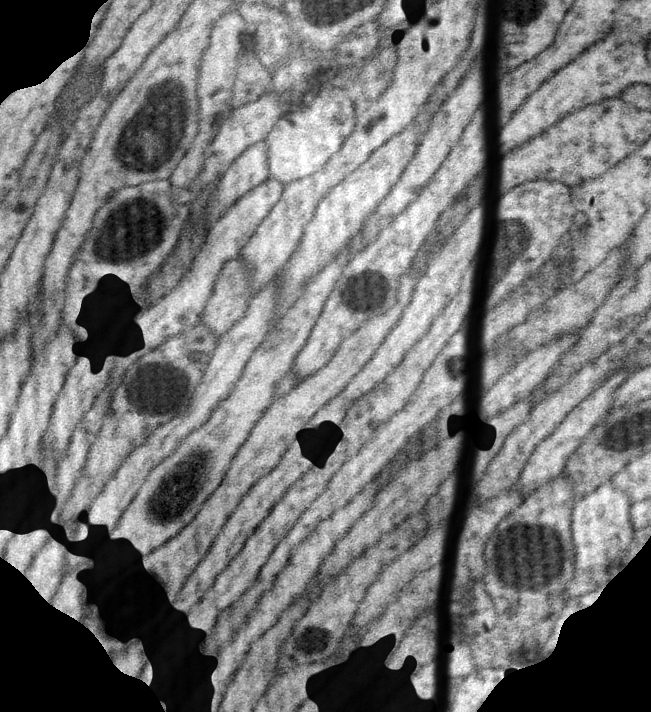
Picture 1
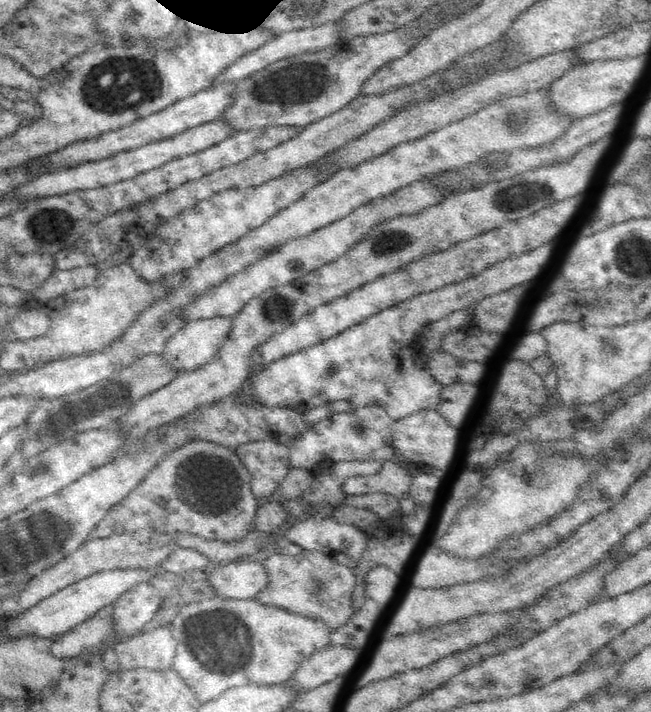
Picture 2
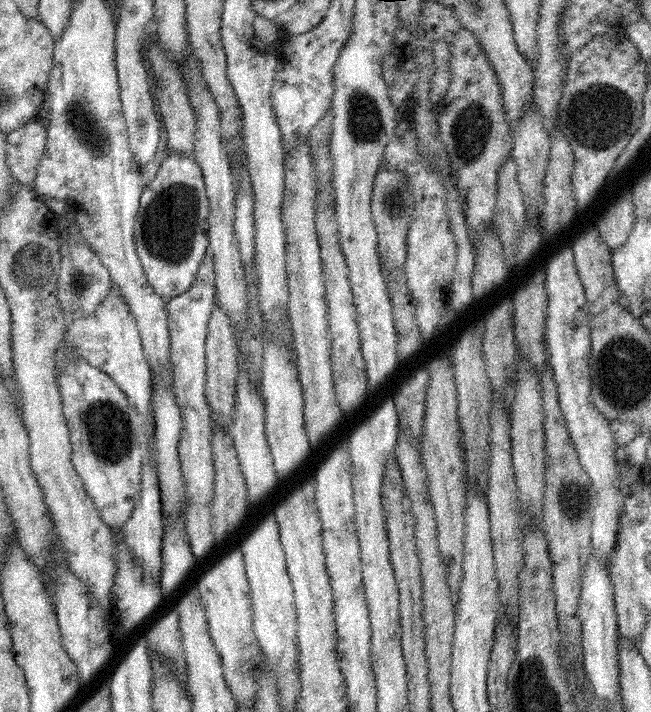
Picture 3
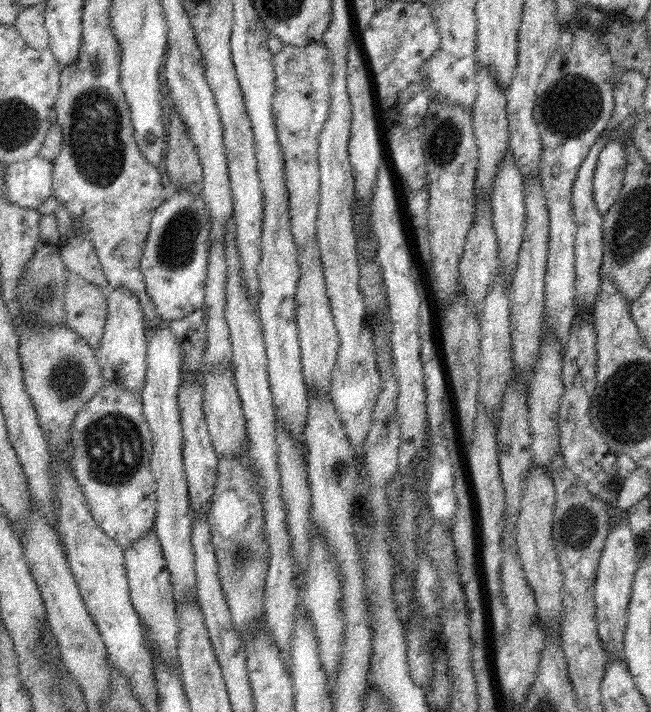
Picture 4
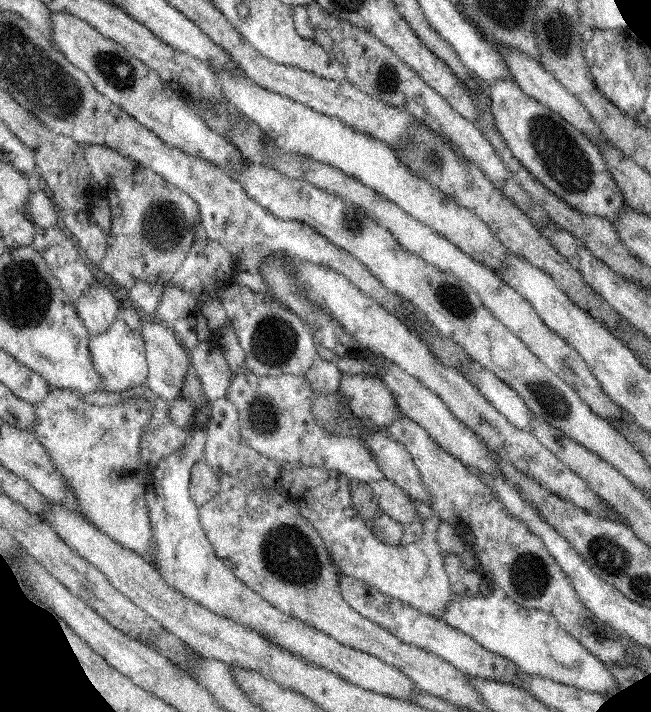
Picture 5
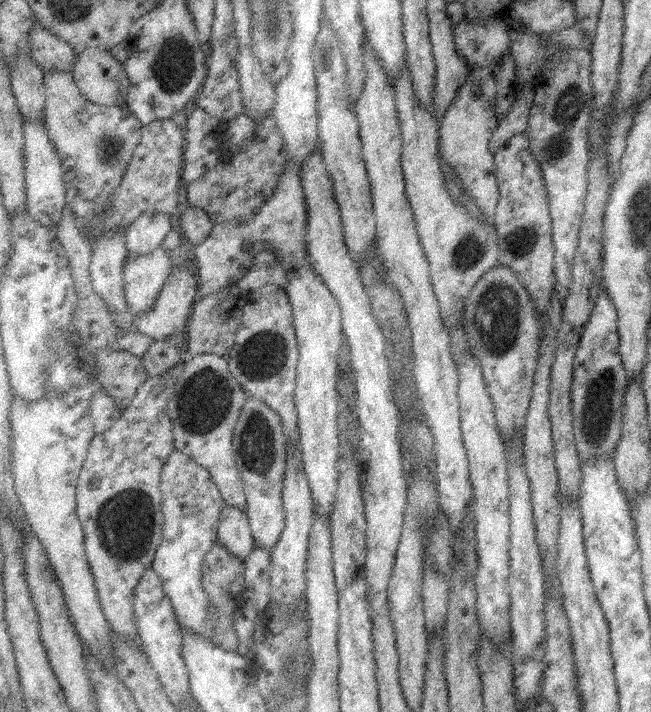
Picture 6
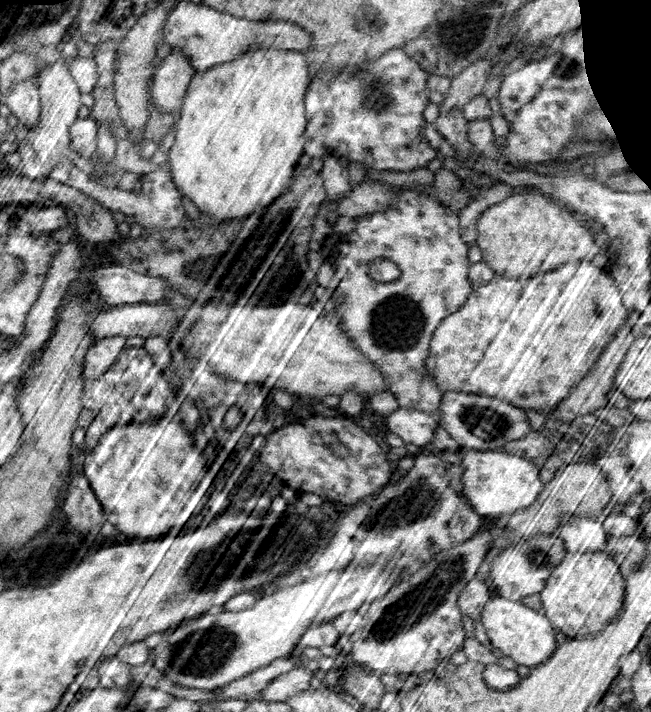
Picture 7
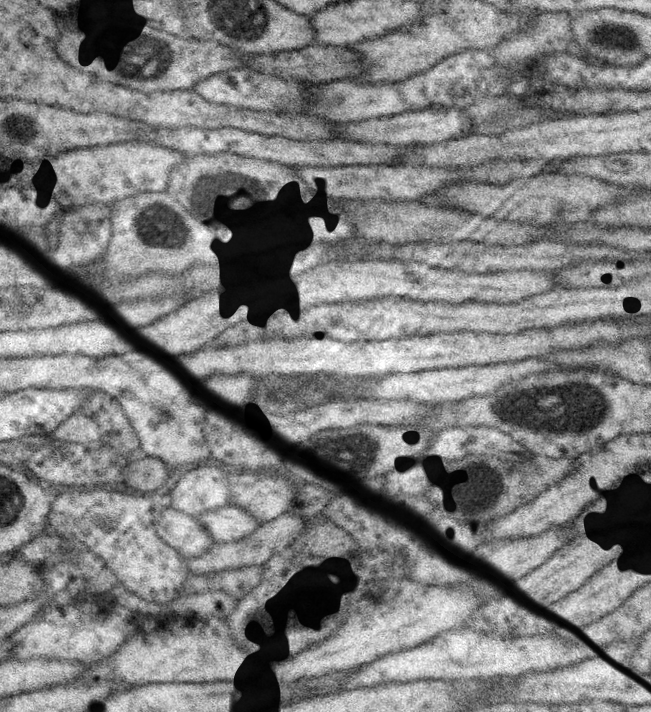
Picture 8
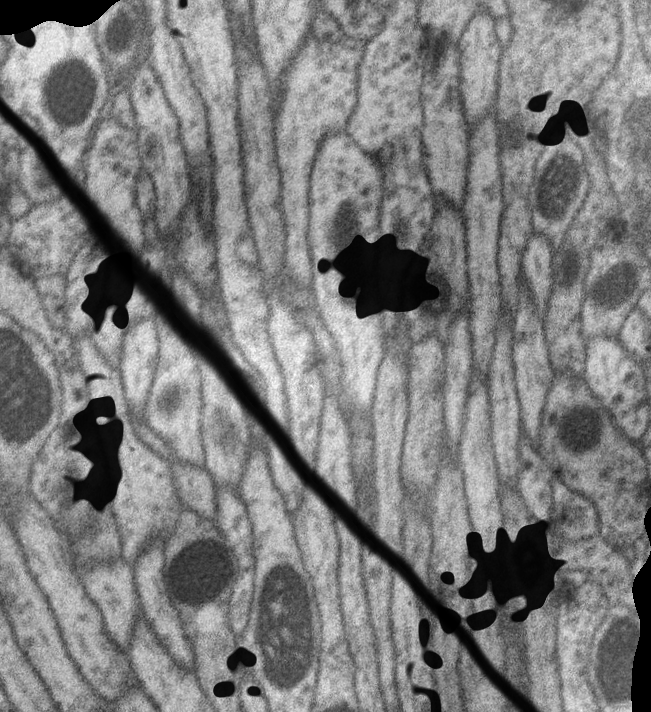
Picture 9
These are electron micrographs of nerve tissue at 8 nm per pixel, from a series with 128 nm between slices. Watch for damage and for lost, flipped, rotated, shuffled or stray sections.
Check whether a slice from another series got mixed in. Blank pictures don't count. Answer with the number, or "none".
7

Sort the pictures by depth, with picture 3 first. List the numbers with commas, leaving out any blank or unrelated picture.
3, 4, 1, 9, 8, 6, 5, 2

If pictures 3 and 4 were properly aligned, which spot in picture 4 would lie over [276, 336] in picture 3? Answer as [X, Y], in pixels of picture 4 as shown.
[277, 340]

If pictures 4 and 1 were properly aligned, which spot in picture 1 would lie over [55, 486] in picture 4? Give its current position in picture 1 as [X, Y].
[59, 213]

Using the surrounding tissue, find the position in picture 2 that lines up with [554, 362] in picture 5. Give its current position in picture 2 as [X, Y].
[486, 174]

